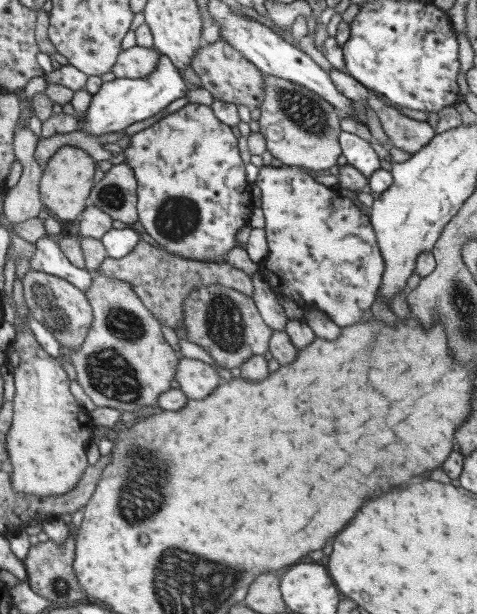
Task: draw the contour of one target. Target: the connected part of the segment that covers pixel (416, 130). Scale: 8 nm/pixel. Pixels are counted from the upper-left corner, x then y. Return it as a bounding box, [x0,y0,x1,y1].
[361,96,435,155]

